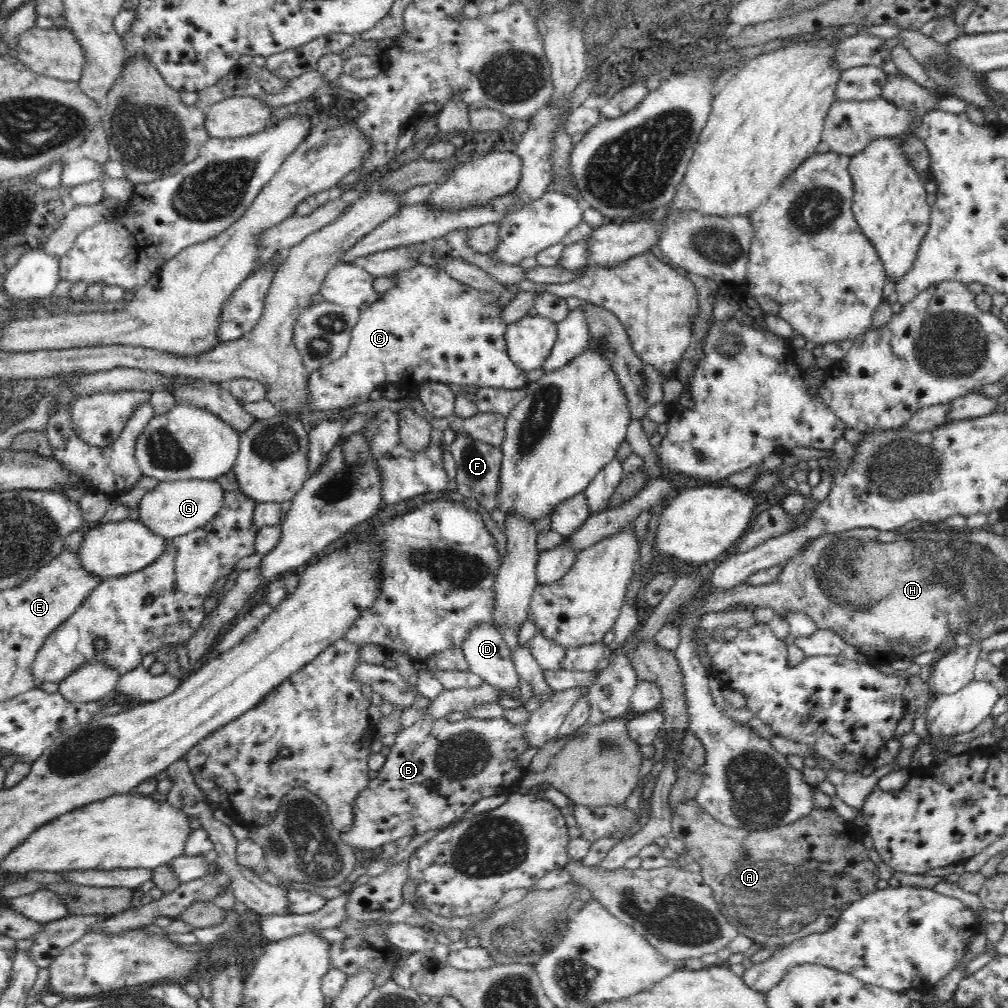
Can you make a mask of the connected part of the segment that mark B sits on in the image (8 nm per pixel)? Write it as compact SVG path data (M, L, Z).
M466 716L465 719L460 721L449 722L447 717L438 718L438 720L426 720L424 718L418 719L410 727L403 728L397 733L395 743L391 746L391 751L386 756L385 763L382 768L377 772L375 779L372 779L366 788L360 792L360 796L356 798L354 804L354 824L353 828L348 833L341 833L341 838L353 848L358 849L376 849L380 850L385 844L396 841L405 836L415 836L416 834L426 833L429 830L446 829L449 824L455 825L462 820L464 812L472 810L472 806L488 796L496 796L496 794L508 793L515 785L518 786L519 781L525 775L527 770L518 767L518 758L520 754L524 754L528 750L528 741L524 735L524 725L514 724L503 716L495 719L476 719Z

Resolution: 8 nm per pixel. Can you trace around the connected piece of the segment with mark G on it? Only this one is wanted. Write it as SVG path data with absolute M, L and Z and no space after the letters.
M216 479L160 481L152 492L142 498L138 508L138 520L158 536L167 539L184 536L206 526L220 512L220 508L224 507L224 496L224 488Z

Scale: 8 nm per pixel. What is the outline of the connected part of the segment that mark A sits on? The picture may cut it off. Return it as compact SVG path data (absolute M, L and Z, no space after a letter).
M692 798L680 802L673 809L671 826L673 837L684 841L689 855L700 865L702 877L705 884L712 888L721 914L740 934L752 938L771 952L808 936L804 928L816 922L816 916L818 933L828 930L830 922L834 924L850 904L876 892L876 883L881 880L877 866L870 860L864 847L864 829L843 819L834 808L814 806L808 816L792 824L778 829L748 831L718 822Z

